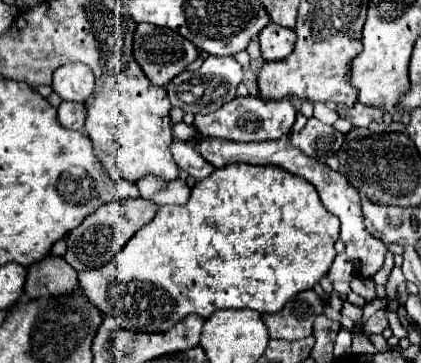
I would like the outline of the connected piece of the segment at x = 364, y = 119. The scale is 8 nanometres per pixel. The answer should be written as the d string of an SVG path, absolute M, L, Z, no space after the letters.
M355 102L355 106L351 106L351 108L347 108L347 106L337 106L337 112L339 112L341 118L349 120L353 126L369 128L369 130L375 130L375 132L393 132L393 130L405 132L405 124L403 124L403 122L385 124L381 110L375 110L375 108L371 108L371 106L363 106L363 104L359 104L359 102Z

